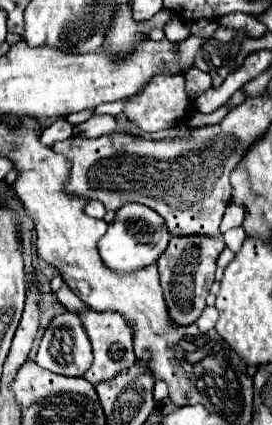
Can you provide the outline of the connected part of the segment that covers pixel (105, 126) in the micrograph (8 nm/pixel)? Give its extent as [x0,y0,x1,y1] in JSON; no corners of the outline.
[73,114,117,138]

